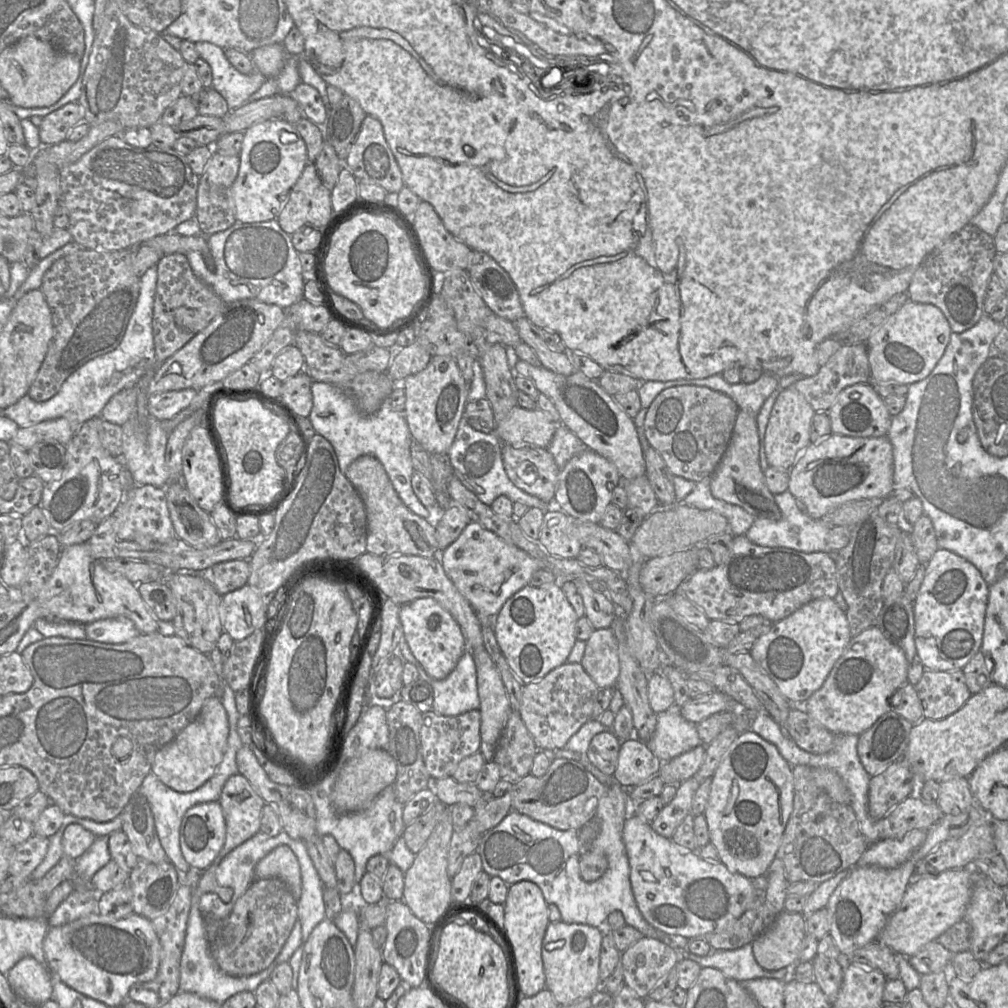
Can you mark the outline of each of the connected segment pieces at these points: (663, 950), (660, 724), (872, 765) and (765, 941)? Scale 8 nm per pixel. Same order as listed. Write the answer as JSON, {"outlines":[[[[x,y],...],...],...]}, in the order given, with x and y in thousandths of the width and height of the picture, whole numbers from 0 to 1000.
{"outlines":[[[[639,929],[616,945],[619,975],[635,990],[642,991],[651,977],[660,971],[665,962],[674,954],[674,944],[655,931]]],[[[668,700],[653,707],[650,725],[641,736],[646,746],[657,756],[664,756],[667,752],[696,739],[691,717],[681,714],[674,702]]],[[[883,704],[852,729],[851,751],[863,771],[896,751],[905,720],[905,717]]],[[[777,904],[767,917],[746,935],[748,950],[761,963],[786,960],[792,955],[799,929],[797,907]]]]}

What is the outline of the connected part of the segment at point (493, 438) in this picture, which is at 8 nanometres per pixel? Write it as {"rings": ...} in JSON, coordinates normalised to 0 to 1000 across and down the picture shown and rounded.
{"rings":[[[461,412],[458,413],[451,436],[444,446],[450,465],[450,471],[465,487],[470,489],[480,500],[486,502],[489,497],[500,491],[509,499],[521,500],[524,504],[532,503],[543,507],[543,499],[513,484],[504,474],[498,457],[499,439],[491,430],[479,430],[467,424]]]}

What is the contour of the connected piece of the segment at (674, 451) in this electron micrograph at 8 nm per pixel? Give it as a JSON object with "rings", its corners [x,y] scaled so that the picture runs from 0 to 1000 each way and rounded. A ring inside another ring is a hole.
{"rings":[[[694,383],[666,384],[647,398],[637,428],[668,472],[692,479],[711,464],[725,436],[732,408],[731,401],[718,390]]]}

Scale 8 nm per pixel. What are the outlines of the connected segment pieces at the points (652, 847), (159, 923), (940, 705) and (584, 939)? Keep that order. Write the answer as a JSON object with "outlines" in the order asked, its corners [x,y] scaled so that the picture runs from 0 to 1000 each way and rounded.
{"outlines":[[[[626,807],[621,812],[619,815],[617,830],[624,854],[625,876],[630,895],[640,913],[656,927],[675,928],[682,932],[690,932],[698,931],[703,927],[714,925],[719,920],[726,917],[730,912],[732,912],[749,891],[749,881],[747,880],[744,872],[733,866],[724,865],[721,860],[715,855],[705,855],[697,852],[693,849],[690,843],[677,842],[677,840],[668,835],[666,831],[659,830],[650,825],[646,820],[645,815],[640,814],[629,807]]],[[[181,874],[167,903],[162,908],[150,913],[160,937],[157,964],[152,972],[137,974],[130,978],[127,984],[129,993],[145,998],[160,998],[178,984],[179,952],[183,939],[190,885],[191,882]]],[[[918,664],[907,680],[916,712],[938,713],[948,707],[963,691],[954,665],[936,667]]],[[[559,914],[545,915],[538,934],[541,979],[555,998],[578,992],[596,979],[594,959],[598,929],[599,921]]]]}

